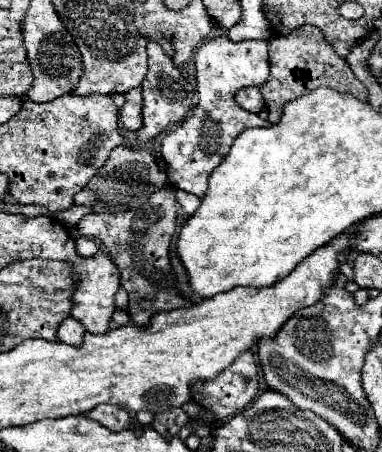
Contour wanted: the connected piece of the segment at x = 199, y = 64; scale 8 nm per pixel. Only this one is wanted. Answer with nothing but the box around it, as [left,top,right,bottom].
[162,32,270,196]

